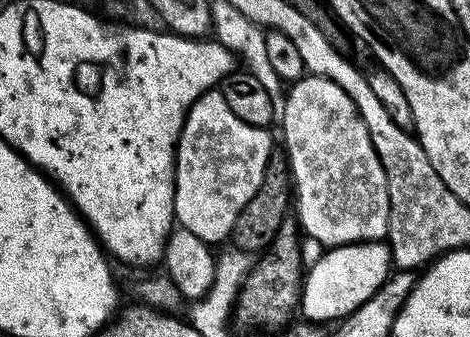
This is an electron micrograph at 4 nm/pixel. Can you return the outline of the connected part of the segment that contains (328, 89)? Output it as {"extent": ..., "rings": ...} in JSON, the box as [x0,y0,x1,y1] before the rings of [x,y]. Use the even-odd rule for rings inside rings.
{"extent":[280,75,390,248],"rings":[[[303,75],[289,90],[280,110],[280,122],[282,118],[284,150],[290,163],[294,206],[298,208],[296,216],[301,229],[305,235],[318,238],[326,248],[385,239],[390,219],[387,176],[355,102],[334,81],[318,75]]]}

